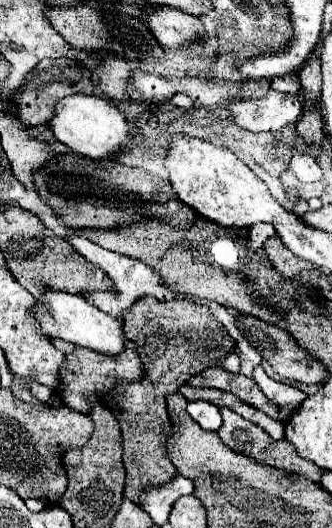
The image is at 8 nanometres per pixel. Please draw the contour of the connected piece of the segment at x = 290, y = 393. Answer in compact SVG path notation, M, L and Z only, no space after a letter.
M256 367L254 371L254 381L256 385L262 389L262 393L276 405L288 405L288 403L302 403L308 395L296 387L278 383L274 379L270 379L262 367Z

